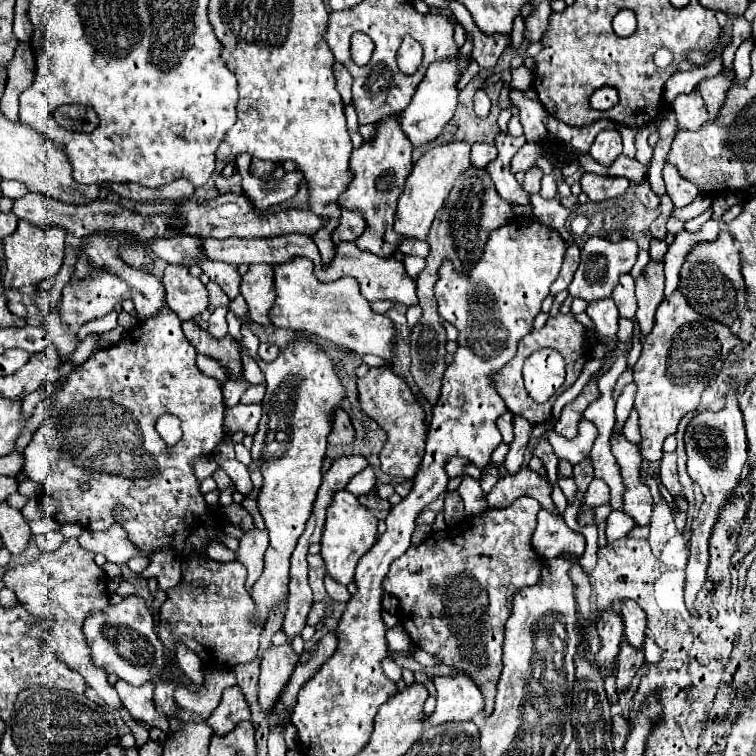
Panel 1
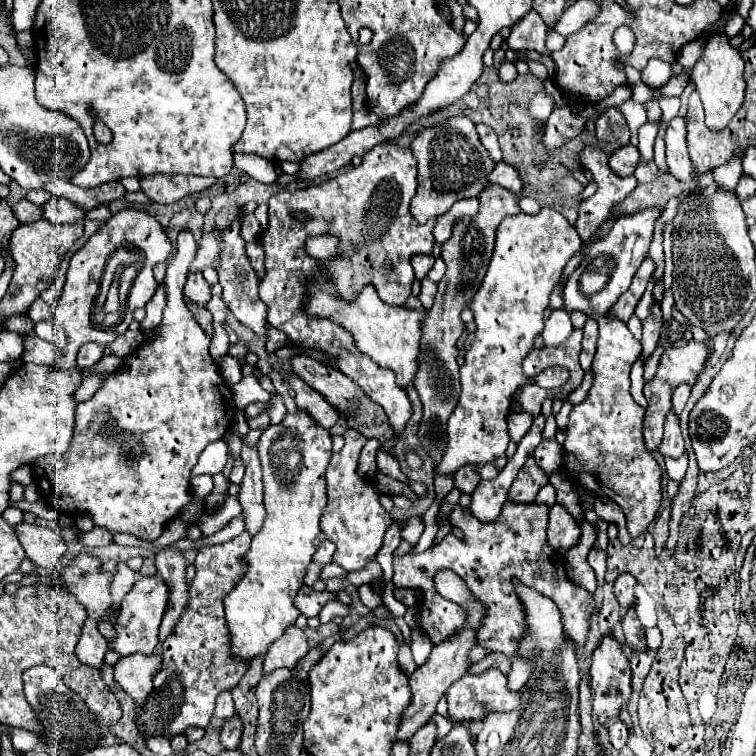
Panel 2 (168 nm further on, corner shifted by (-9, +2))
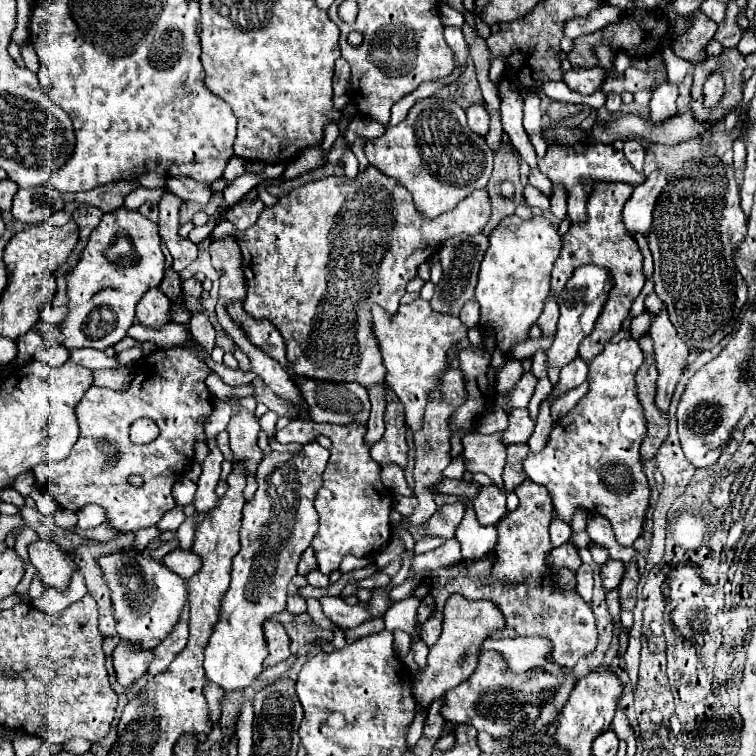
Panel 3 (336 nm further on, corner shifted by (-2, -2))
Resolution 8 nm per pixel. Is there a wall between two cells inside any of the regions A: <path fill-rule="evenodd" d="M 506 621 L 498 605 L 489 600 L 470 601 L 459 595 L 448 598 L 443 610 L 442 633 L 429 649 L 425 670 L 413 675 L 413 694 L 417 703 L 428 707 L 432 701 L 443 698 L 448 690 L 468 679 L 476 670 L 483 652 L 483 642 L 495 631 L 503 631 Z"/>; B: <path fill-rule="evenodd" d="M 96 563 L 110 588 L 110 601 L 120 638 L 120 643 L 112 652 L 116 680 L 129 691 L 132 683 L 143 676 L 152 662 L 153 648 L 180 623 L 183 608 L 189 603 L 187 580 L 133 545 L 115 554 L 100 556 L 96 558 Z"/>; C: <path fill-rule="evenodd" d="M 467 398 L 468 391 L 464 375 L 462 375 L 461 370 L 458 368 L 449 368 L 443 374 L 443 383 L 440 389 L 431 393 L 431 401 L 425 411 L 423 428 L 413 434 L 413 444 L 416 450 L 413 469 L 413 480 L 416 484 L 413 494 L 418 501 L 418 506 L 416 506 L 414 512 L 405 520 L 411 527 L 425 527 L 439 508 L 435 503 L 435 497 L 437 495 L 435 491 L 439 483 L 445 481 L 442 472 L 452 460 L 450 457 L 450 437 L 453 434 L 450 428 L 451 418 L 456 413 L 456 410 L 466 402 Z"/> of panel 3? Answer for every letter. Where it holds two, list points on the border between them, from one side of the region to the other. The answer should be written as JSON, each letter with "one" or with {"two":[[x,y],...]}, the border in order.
{"A":"one","B":{"two":[[120,639],[130,640],[143,647],[152,649]]},"C":"one"}

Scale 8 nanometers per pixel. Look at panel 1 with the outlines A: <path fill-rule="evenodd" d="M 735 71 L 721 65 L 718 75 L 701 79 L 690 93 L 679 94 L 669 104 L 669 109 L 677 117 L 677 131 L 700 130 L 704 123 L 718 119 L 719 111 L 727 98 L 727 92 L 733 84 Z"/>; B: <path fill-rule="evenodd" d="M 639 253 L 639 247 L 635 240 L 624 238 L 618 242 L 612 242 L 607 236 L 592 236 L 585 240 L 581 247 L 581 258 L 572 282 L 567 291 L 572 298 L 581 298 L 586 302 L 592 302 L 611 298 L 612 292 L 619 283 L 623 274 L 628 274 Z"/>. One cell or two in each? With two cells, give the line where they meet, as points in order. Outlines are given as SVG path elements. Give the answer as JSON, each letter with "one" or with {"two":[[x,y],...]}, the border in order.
{"A":"one","B":"one"}

